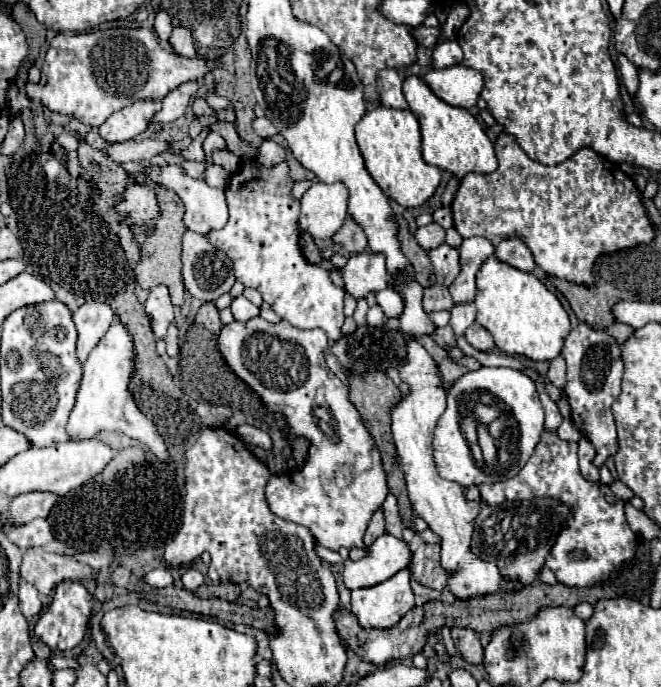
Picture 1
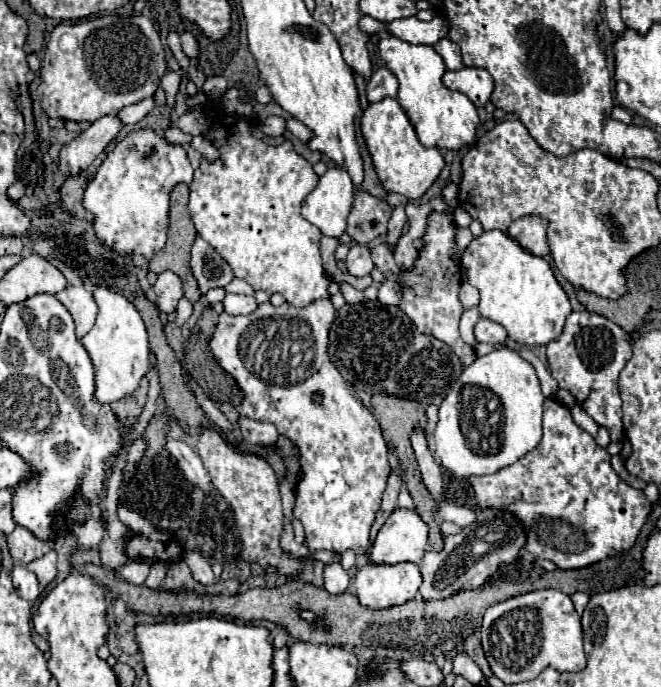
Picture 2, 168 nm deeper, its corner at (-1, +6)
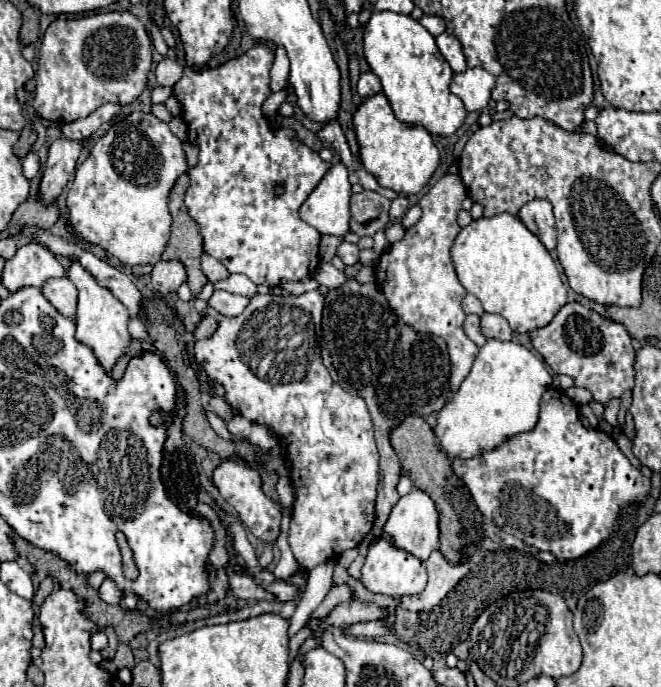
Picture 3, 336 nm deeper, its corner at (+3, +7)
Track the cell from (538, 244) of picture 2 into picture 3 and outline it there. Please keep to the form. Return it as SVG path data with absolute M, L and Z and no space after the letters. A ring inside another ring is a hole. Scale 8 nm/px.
M535 199L529 201L527 205L521 207L517 217L523 221L523 225L545 245L547 251L555 249L555 217L553 217L553 207L545 199Z

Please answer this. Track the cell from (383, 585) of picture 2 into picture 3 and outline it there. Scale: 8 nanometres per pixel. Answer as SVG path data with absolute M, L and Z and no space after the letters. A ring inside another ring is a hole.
M381 535L367 551L365 565L361 567L361 583L367 587L367 591L377 593L377 595L387 595L387 597L417 595L427 585L425 563L415 559L411 553L393 547L389 537Z

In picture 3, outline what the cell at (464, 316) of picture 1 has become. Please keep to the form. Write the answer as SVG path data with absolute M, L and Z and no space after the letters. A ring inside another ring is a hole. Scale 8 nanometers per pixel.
M467 315L465 317L465 323L463 323L463 331L465 331L465 335L475 343L475 345L483 345L487 339L481 335L481 331L479 331L479 315Z

